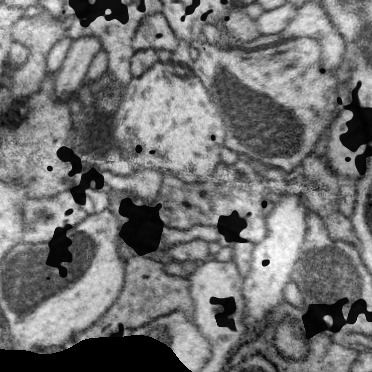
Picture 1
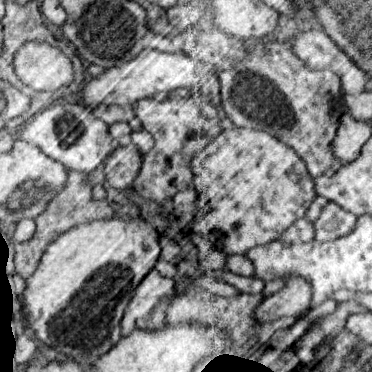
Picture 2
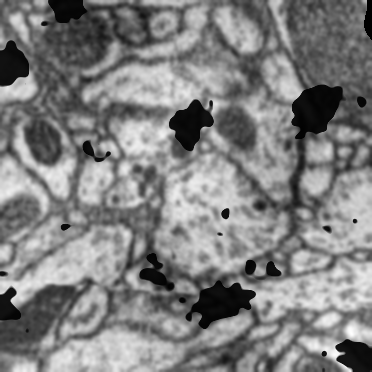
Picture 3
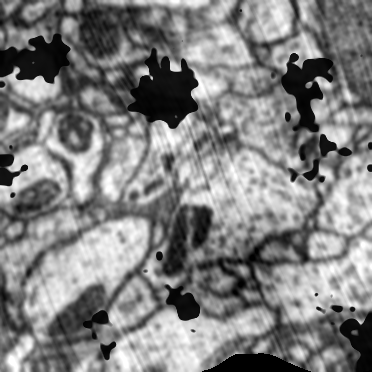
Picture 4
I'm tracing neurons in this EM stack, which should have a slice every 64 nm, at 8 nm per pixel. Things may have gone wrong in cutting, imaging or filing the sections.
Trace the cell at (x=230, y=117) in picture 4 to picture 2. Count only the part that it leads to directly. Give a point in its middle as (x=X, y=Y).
(x=270, y=90)

